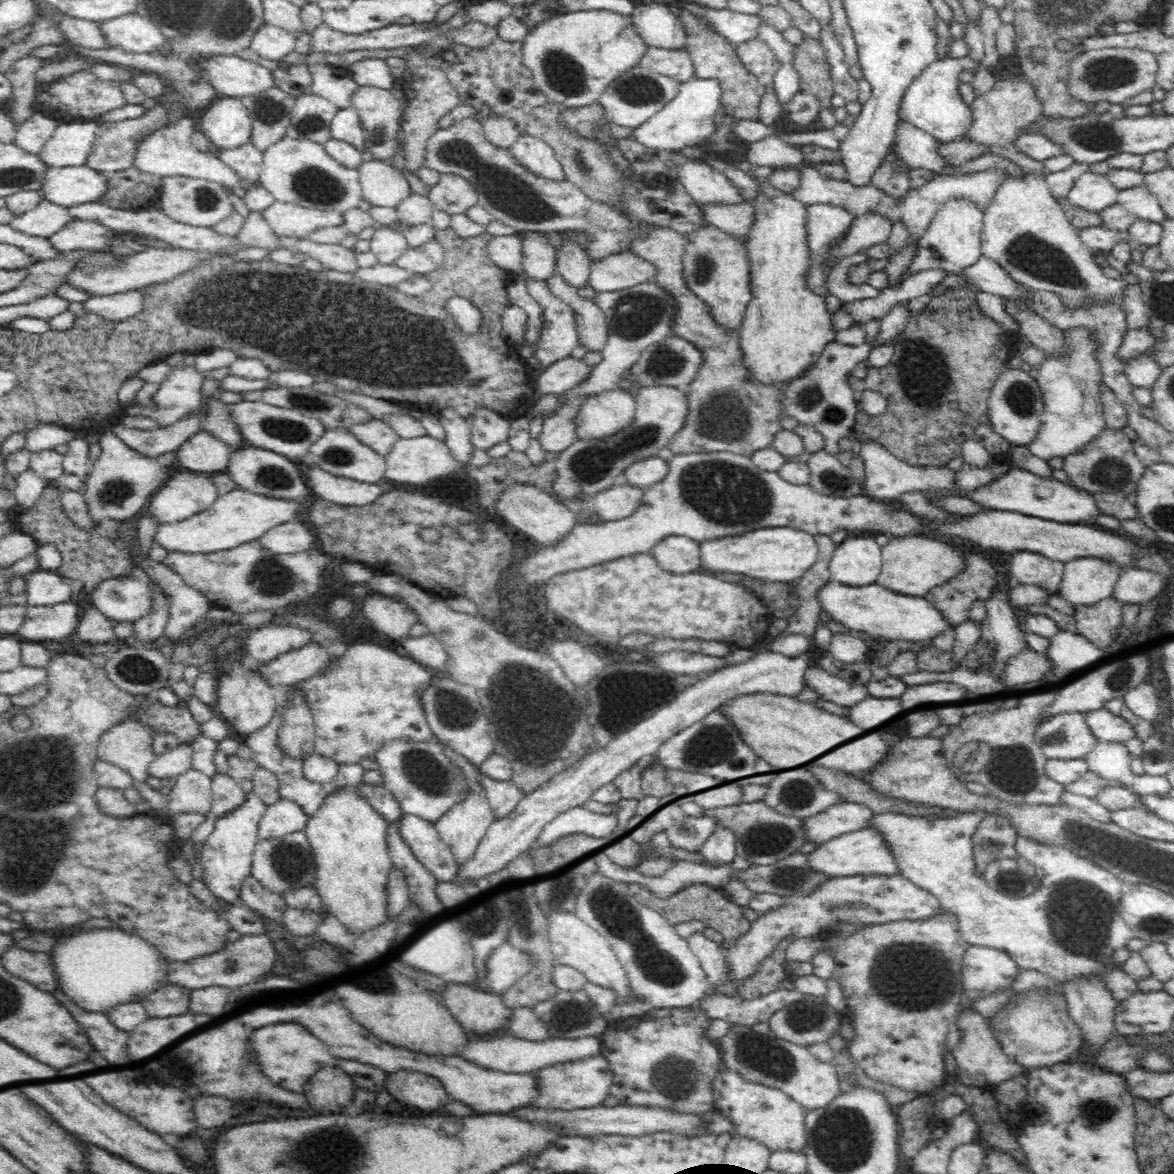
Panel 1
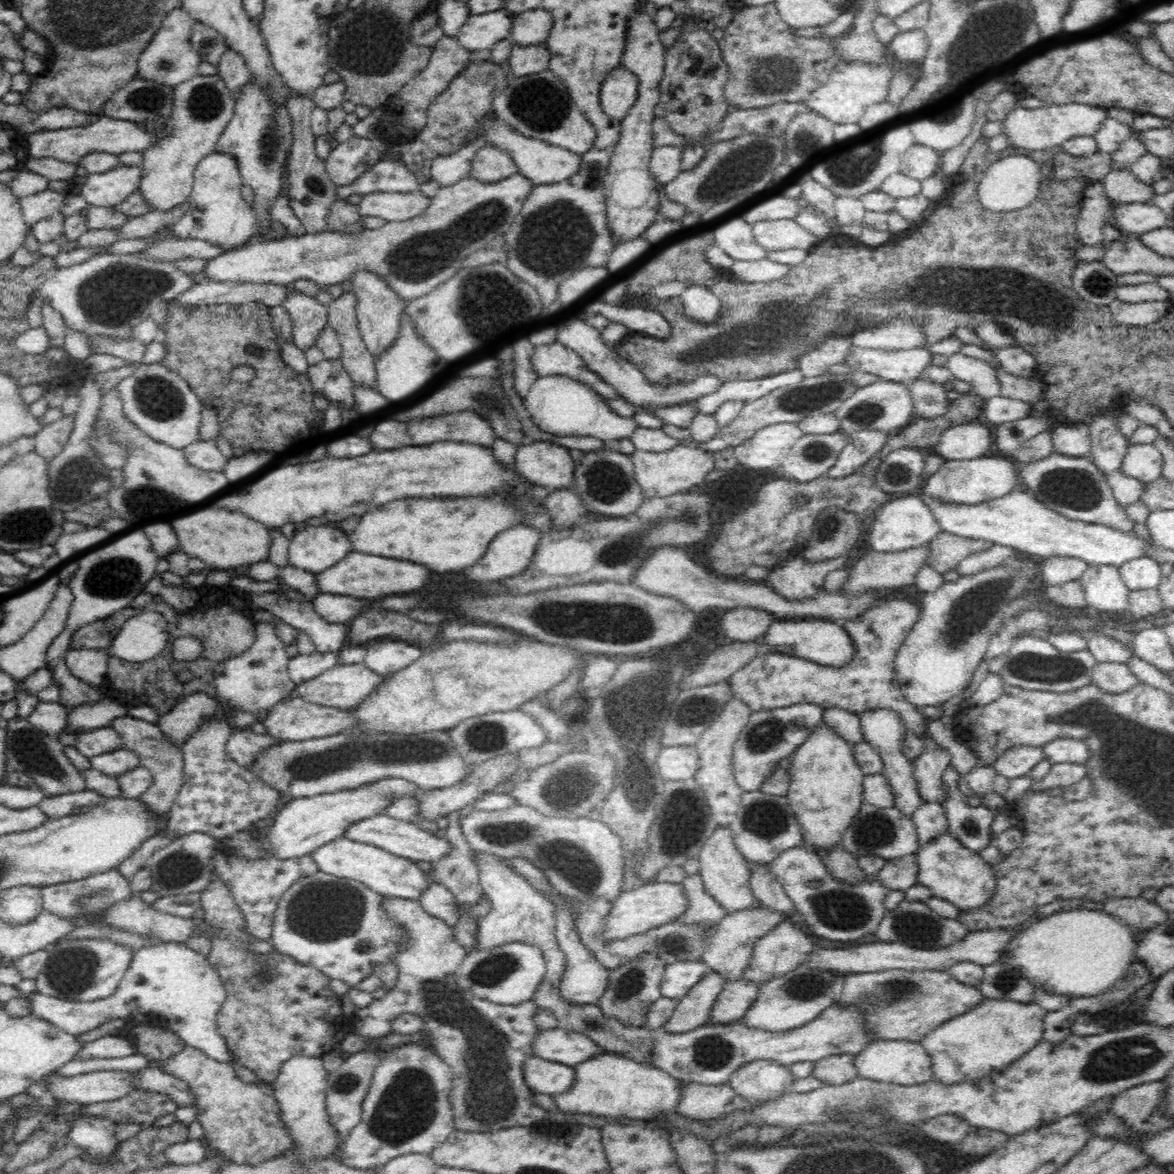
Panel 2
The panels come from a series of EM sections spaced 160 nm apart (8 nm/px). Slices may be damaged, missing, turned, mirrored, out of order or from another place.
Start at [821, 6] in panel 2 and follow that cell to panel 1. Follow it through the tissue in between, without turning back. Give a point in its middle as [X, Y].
[351, 16]

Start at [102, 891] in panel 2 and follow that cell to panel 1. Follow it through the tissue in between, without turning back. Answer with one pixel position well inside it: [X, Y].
[1070, 929]

